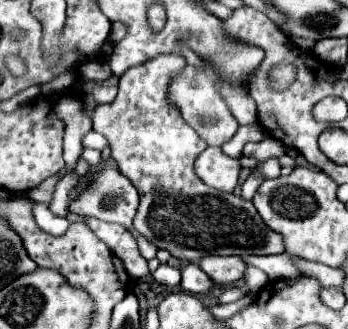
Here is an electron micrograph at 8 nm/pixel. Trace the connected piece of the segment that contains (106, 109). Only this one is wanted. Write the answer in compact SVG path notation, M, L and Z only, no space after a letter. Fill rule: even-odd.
M159 54L143 64L131 66L119 78L117 98L111 104L101 104L93 110L93 130L109 140L113 160L141 196L133 220L135 230L157 248L165 248L171 256L189 262L209 254L281 254L285 250L281 236L263 224L251 200L209 188L193 172L193 162L207 144L167 102L169 78L183 66L185 58L179 54ZM161 202L173 204L175 212L171 212L171 222L163 220L161 212L153 212Z

